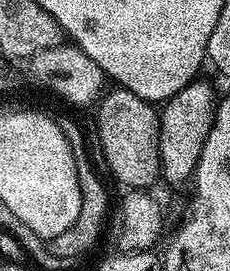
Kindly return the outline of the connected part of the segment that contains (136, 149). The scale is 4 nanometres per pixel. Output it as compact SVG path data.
M122 88L98 103L99 146L111 174L123 188L147 190L161 178L159 169L159 110L141 96Z

